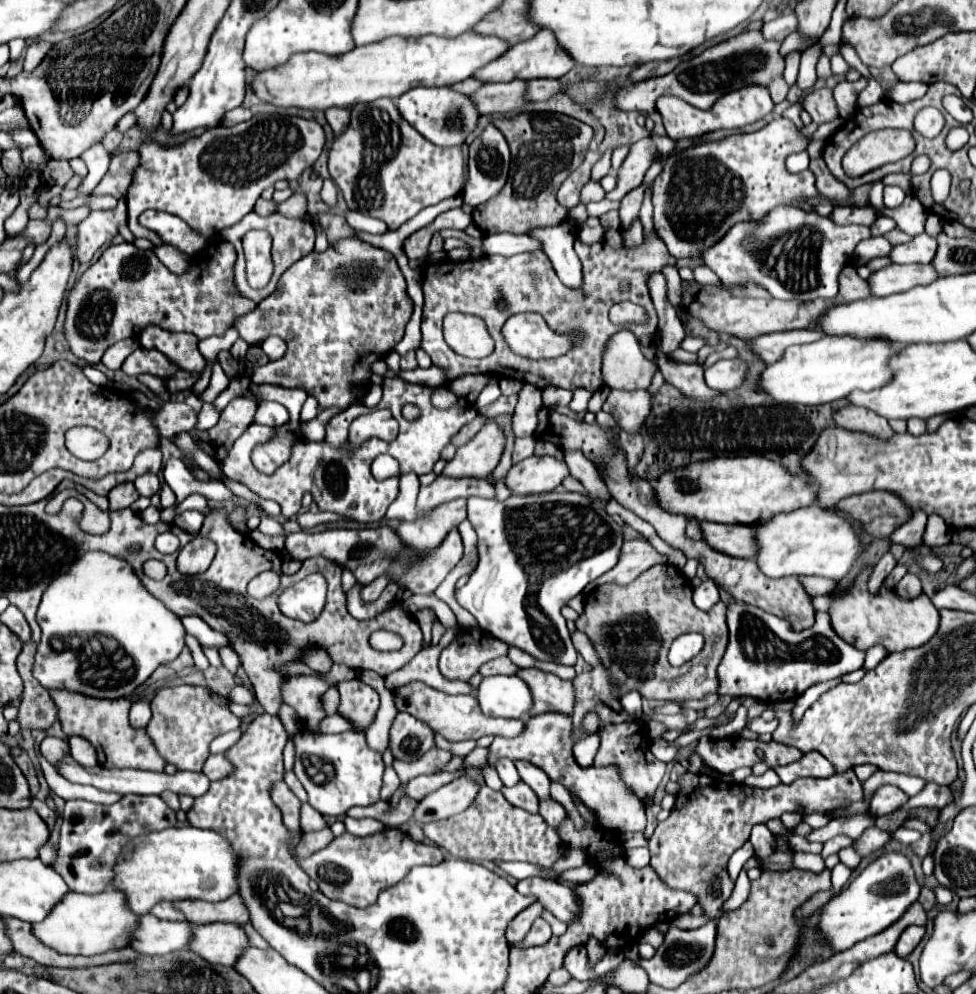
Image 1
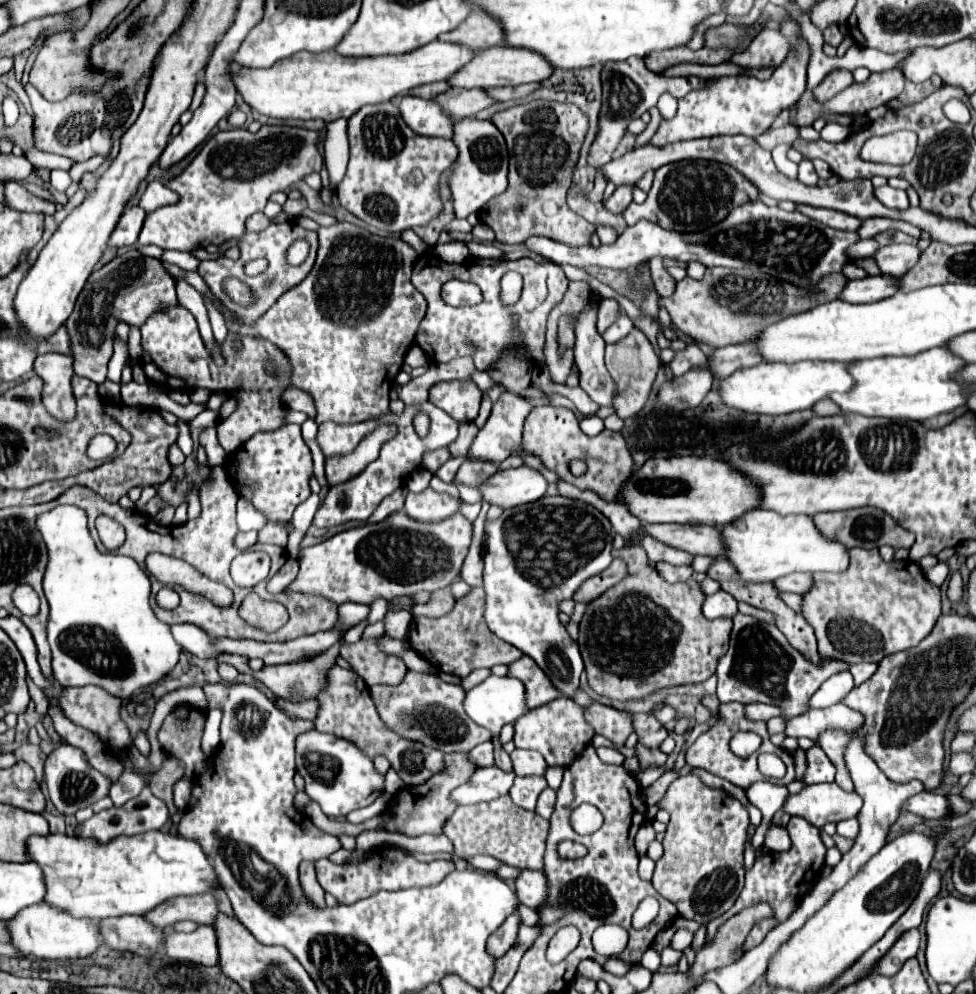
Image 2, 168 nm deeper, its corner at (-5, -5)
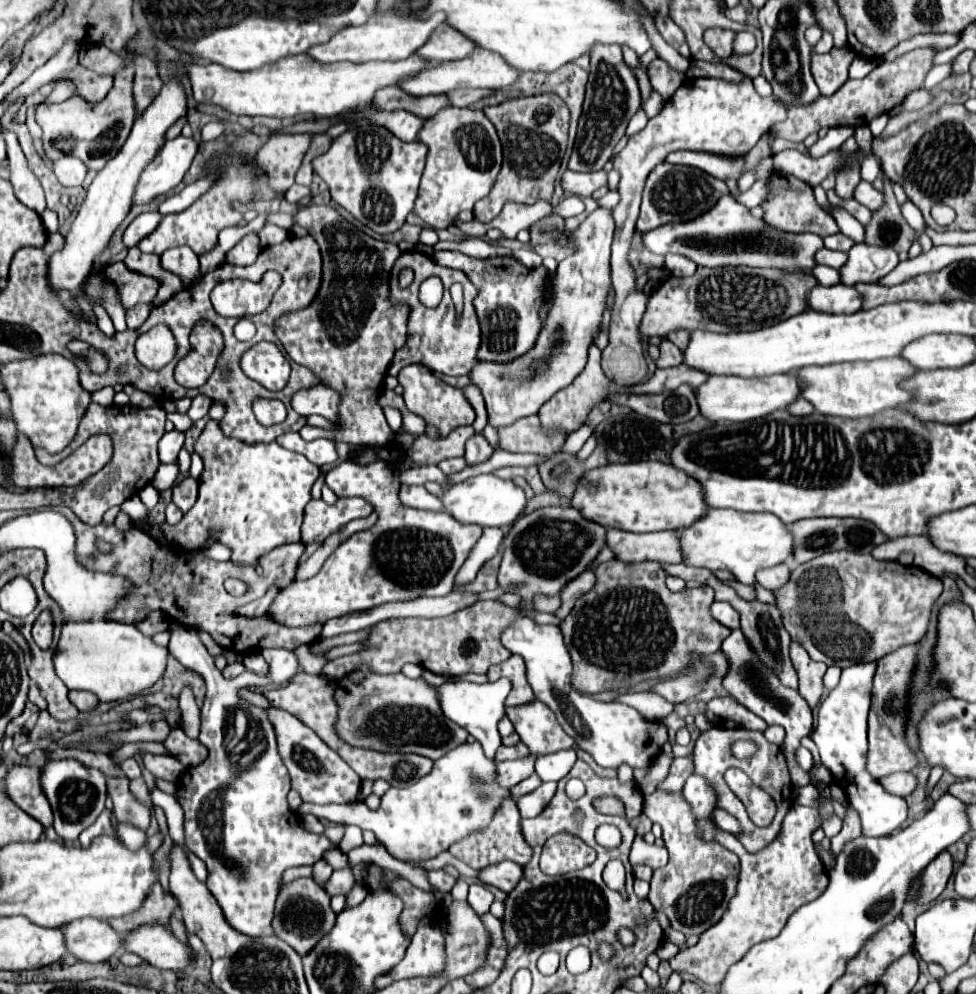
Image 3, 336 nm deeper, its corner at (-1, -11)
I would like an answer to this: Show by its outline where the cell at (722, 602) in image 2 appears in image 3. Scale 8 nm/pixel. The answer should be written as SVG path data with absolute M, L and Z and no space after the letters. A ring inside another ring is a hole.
M714 602L710 606L710 614L724 626L728 626L730 630L738 628L740 626L740 616L738 612L728 604L728 602Z

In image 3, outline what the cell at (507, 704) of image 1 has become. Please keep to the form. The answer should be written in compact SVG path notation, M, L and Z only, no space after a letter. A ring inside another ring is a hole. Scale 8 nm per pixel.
M502 678L498 682L486 682L486 684L474 684L474 682L446 682L438 688L440 692L440 704L444 710L444 716L450 718L452 722L460 724L462 728L466 728L484 748L486 758L494 760L496 750L502 744L502 738L498 731L498 722L506 716L506 698L510 694L512 686L510 680Z

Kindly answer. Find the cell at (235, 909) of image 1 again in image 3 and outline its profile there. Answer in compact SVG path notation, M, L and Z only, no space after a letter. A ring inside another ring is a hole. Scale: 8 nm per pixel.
M156 884L140 910L130 916L110 918L108 922L120 934L128 934L142 924L170 924L174 912L178 912L178 900L170 890L164 890L160 884Z

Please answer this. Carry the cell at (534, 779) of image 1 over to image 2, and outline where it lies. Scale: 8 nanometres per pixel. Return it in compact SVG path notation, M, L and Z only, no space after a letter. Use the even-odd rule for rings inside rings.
M516 748L510 754L510 758L512 758L512 764L514 764L514 772L518 776L528 776L528 774L542 776L546 772L546 768L548 768L546 760L542 760L542 756L538 752L534 752L534 750L518 750Z

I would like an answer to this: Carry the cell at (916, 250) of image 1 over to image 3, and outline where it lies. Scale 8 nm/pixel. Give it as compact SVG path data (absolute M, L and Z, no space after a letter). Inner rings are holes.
M856 244L848 254L848 262L844 268L840 268L842 282L848 286L854 286L856 282L876 282L894 270L900 262L896 250L880 246Z

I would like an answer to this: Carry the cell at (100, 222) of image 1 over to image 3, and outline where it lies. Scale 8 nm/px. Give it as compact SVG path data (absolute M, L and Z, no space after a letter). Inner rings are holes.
M148 212L148 214L136 216L132 220L132 224L124 230L124 244L126 244L126 248L136 246L144 236L148 236L158 226L160 220L162 220L162 216L158 212Z

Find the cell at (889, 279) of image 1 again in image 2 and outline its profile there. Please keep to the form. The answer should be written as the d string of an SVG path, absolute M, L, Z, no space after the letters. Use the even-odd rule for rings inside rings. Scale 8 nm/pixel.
M880 274L880 276L866 276L862 280L846 282L842 294L838 294L838 300L844 300L850 304L878 302L896 292L898 292L898 286L894 284L894 278Z

